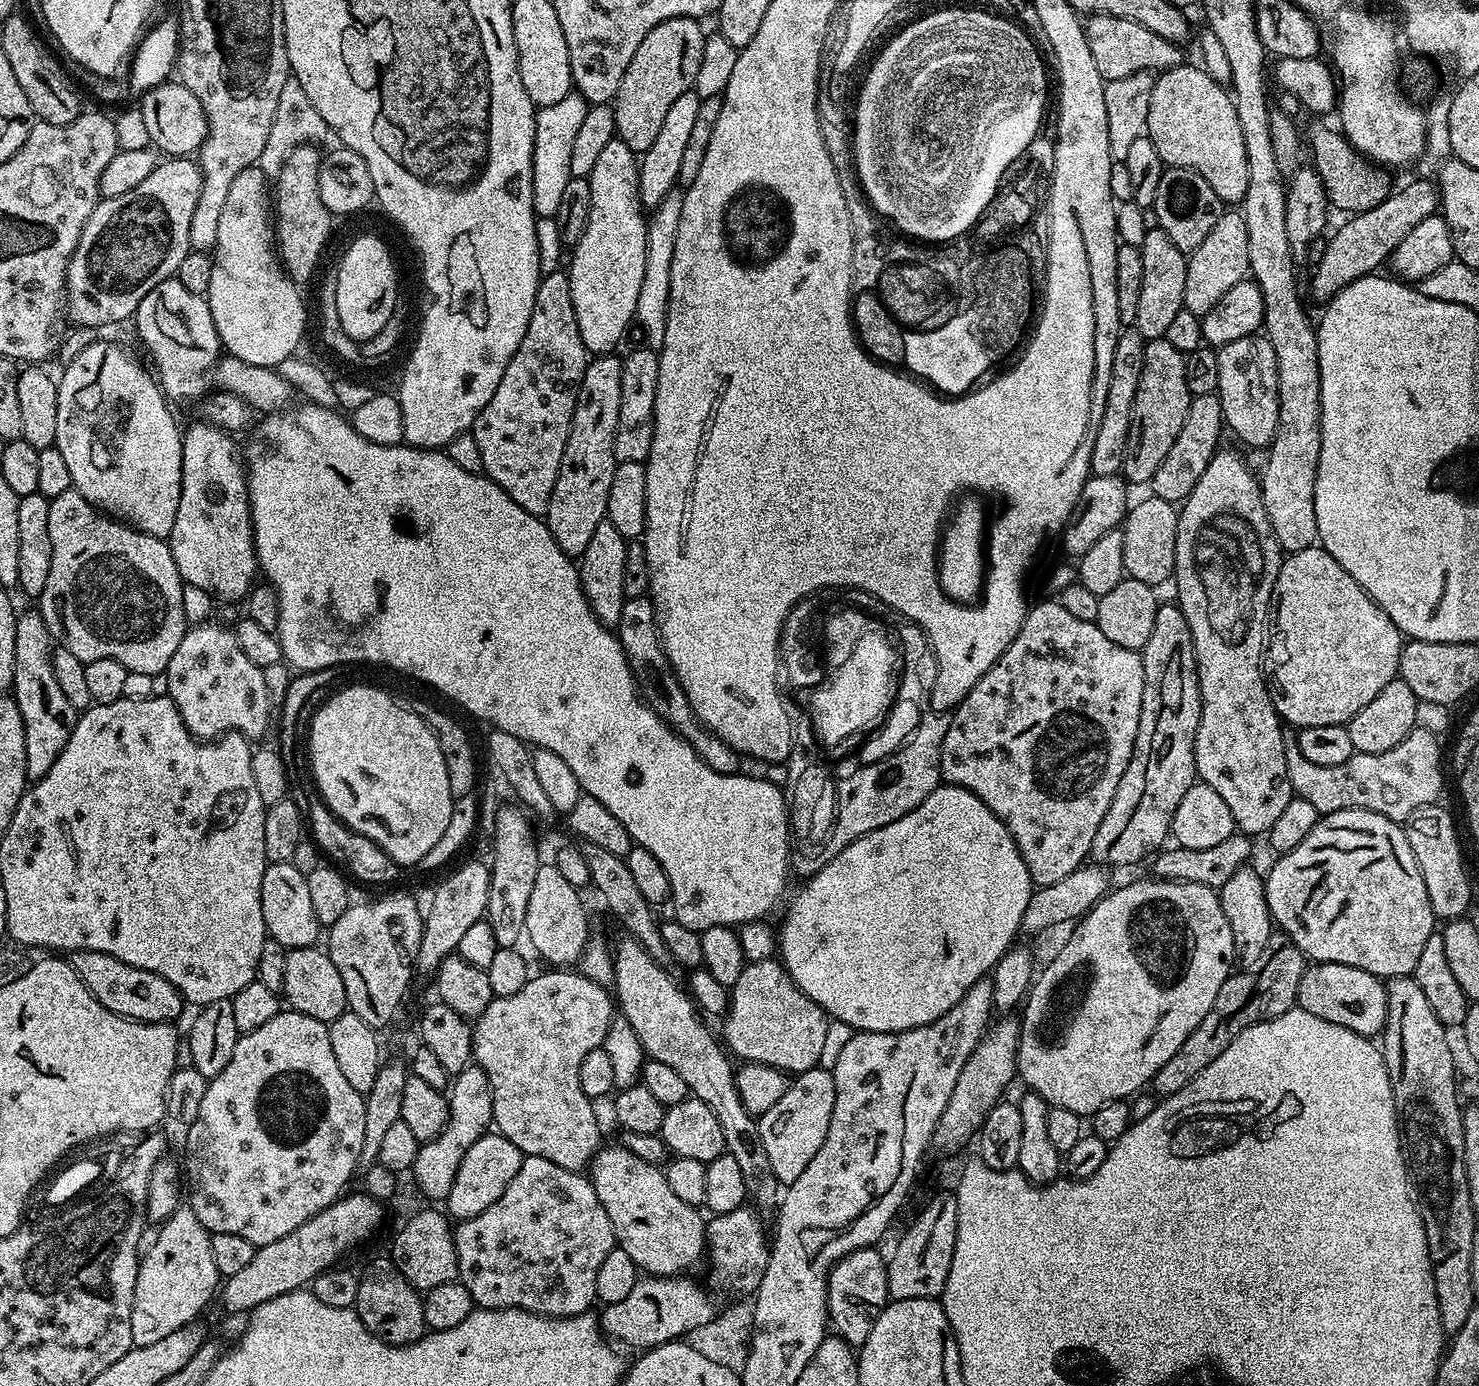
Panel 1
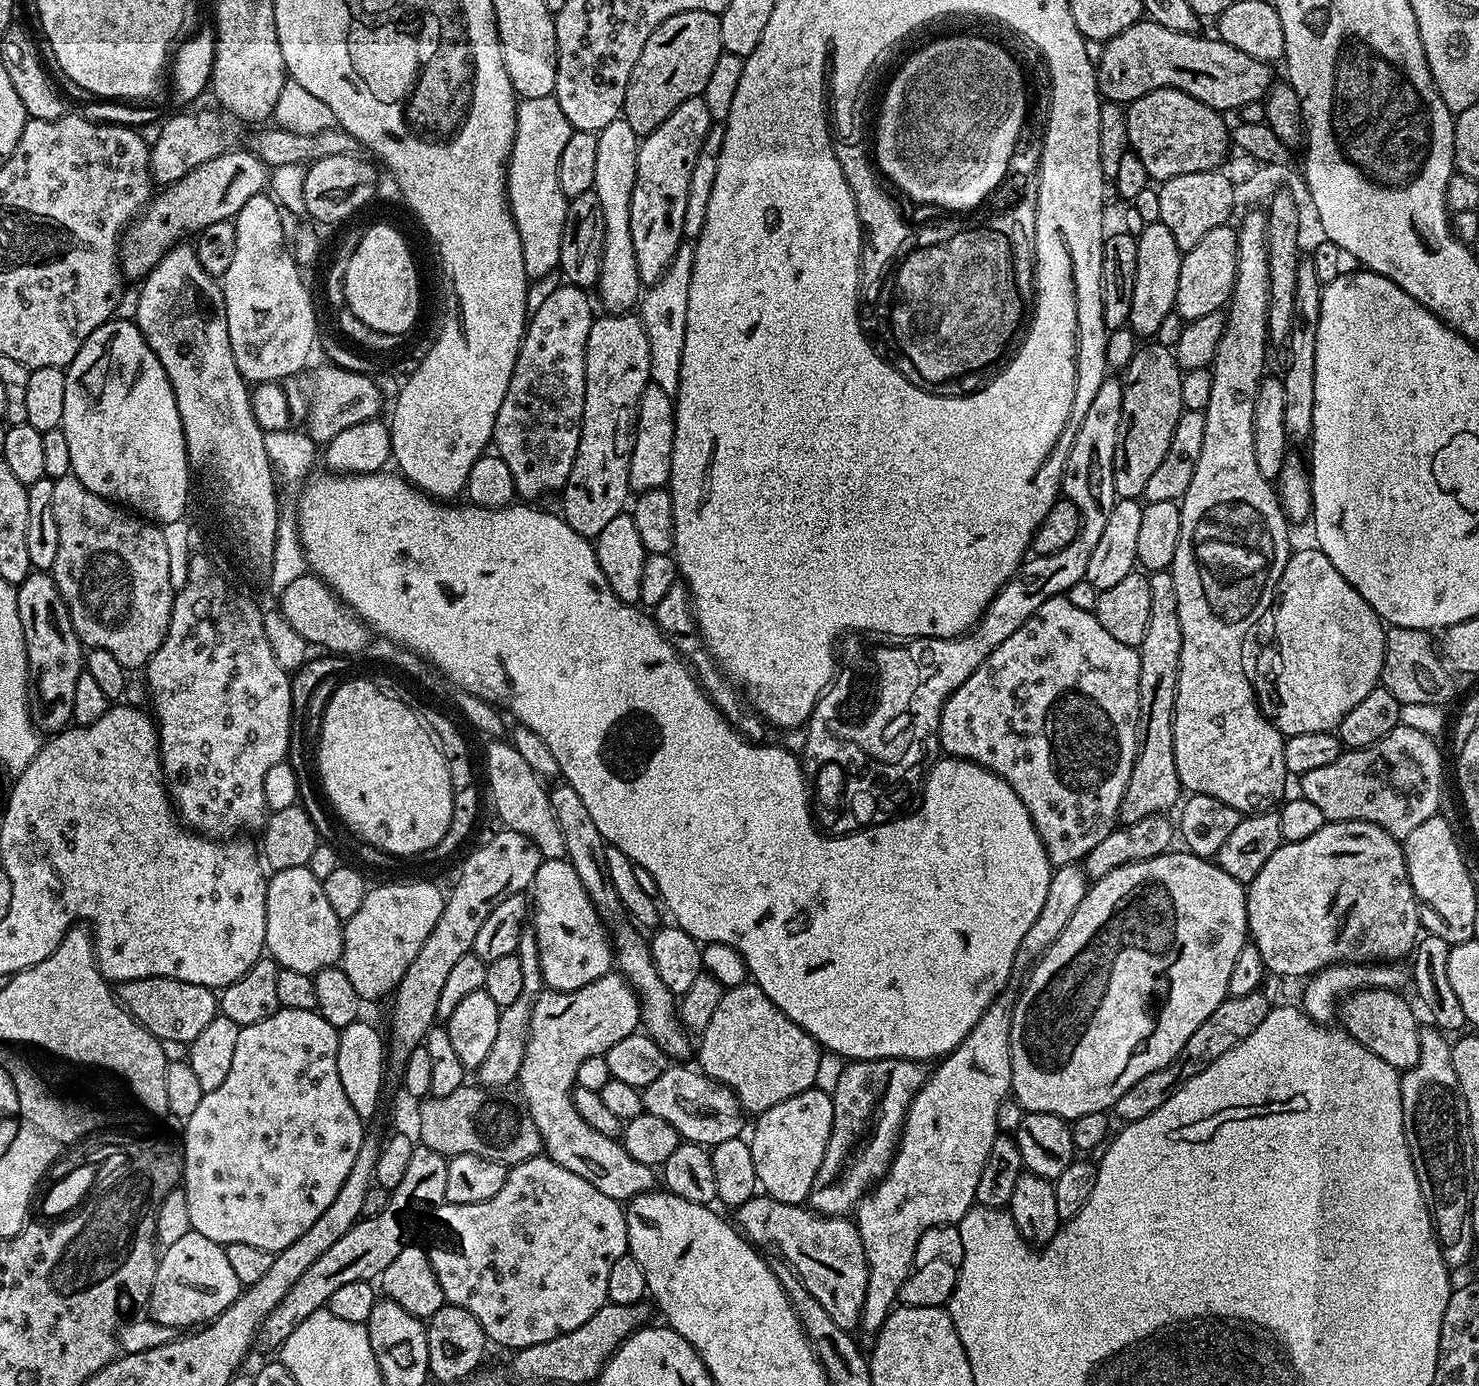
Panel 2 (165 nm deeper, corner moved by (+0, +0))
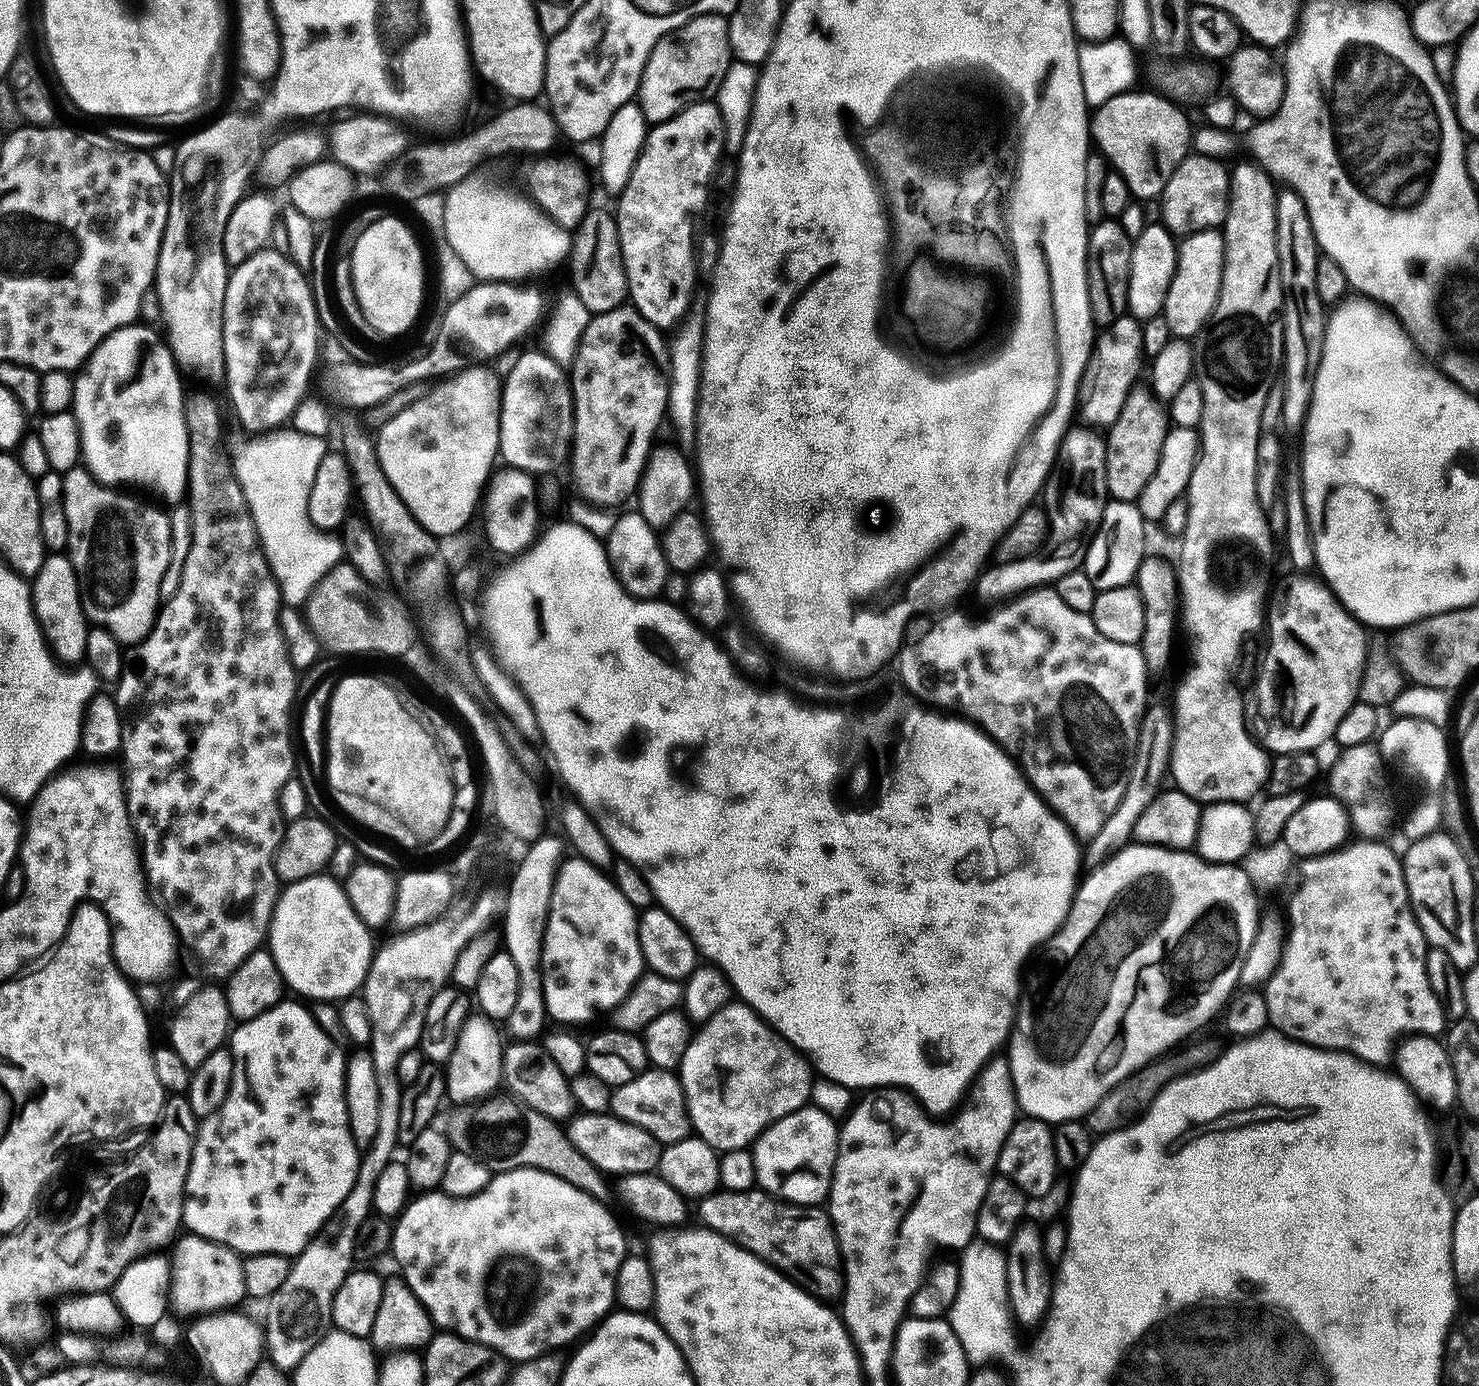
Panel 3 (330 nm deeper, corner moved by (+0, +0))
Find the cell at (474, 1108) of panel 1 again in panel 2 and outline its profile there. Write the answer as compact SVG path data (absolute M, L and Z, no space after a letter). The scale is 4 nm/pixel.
M531 930L525 932L518 938L515 956L518 962L522 962L522 986L524 992L512 1003L500 1009L498 1018L498 1035L494 1037L494 1043L490 1045L490 1054L482 1061L482 1066L475 1069L474 1076L477 1076L479 1083L485 1088L493 1090L504 1090L507 1084L515 1085L520 1078L520 1070L524 1055L528 1049L528 1023L532 1013L532 1001L539 996L545 987L540 969L540 959L538 958L538 942L536 933Z

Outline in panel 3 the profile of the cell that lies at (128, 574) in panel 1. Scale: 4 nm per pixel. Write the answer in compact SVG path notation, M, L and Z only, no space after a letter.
M84 466L70 469L63 473L63 478L62 498L68 527L66 555L78 578L82 610L95 627L105 628L110 634L114 634L121 645L139 644L148 637L148 631L152 629L156 613L162 604L159 587L171 556L169 513L165 509L143 504L142 501L127 496L124 493L127 491L101 484Z

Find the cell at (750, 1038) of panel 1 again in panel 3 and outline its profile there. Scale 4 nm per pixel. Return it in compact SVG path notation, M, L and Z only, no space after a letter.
M733 1002L722 1006L718 1014L695 1029L692 1041L686 1046L678 1075L691 1131L717 1153L723 1154L755 1144L766 1129L778 1122L778 1118L786 1118L786 1114L794 1114L794 1110L805 1107L812 1095L814 1069L808 1058L789 1040L778 1035L749 1004Z

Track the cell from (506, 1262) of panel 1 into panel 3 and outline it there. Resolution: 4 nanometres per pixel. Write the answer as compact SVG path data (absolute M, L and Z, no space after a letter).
M515 1168L509 1172L497 1172L489 1179L487 1186L473 1196L447 1196L443 1190L433 1190L416 1197L409 1199L404 1205L404 1211L395 1221L390 1252L391 1255L396 1255L402 1278L408 1283L410 1290L414 1290L437 1329L454 1331L462 1338L486 1345L509 1362L519 1362L555 1353L571 1340L579 1341L613 1311L616 1304L616 1275L618 1266L622 1266L624 1261L626 1249L624 1232L620 1229L619 1222L612 1217L611 1210L604 1205L603 1199L591 1196L578 1186L570 1186L570 1182L537 1168Z

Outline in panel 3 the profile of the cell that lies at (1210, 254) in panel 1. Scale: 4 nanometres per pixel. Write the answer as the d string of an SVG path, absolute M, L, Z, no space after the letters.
M1207 228L1185 236L1179 241L1174 278L1170 282L1170 290L1166 290L1166 302L1162 313L1170 326L1173 337L1195 337L1207 325L1208 319L1212 317L1214 306L1218 302L1223 269L1223 231Z

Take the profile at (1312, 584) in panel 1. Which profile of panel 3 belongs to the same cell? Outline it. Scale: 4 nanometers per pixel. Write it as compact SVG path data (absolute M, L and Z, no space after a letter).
M1296 575L1300 576L1294 577L1285 586L1280 606L1271 613L1268 621L1268 652L1254 685L1255 688L1264 688L1264 708L1258 716L1264 720L1260 724L1264 731L1263 747L1272 754L1316 750L1319 744L1335 737L1338 722L1342 722L1346 710L1357 703L1370 643L1365 625L1344 607L1323 579L1315 575Z

